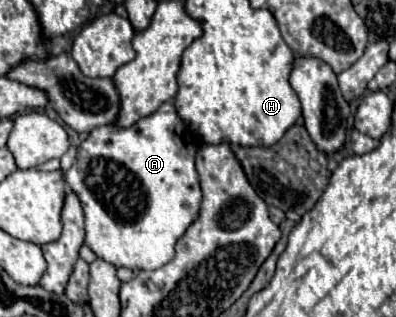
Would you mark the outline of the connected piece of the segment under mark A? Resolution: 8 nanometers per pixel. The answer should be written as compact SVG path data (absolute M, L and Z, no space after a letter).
M163 103L153 115L139 119L127 129L97 127L81 143L77 161L67 171L67 185L77 193L85 213L85 245L103 261L131 271L157 269L175 255L175 243L195 221L201 205L199 177L195 171L197 141L179 119L173 103Z

